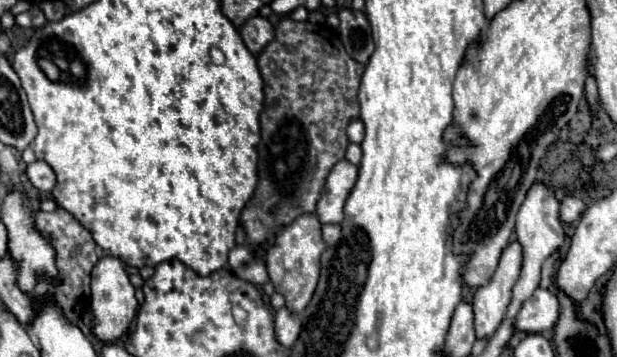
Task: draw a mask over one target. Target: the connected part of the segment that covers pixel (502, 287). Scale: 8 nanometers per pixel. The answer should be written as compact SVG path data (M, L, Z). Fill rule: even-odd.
M515 241L503 249L493 279L485 287L479 287L473 297L477 339L491 337L499 323L503 321L507 305L511 301L511 289L519 277L519 271L521 271L521 245Z

